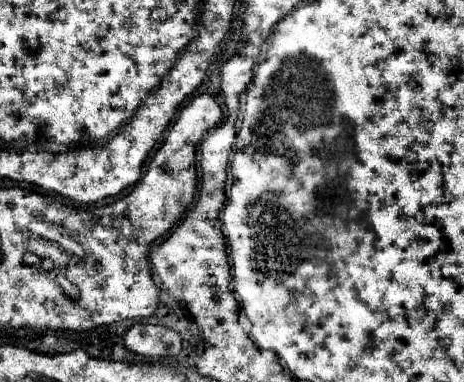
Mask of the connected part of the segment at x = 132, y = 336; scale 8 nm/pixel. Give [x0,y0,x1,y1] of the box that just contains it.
[124,324,182,358]

